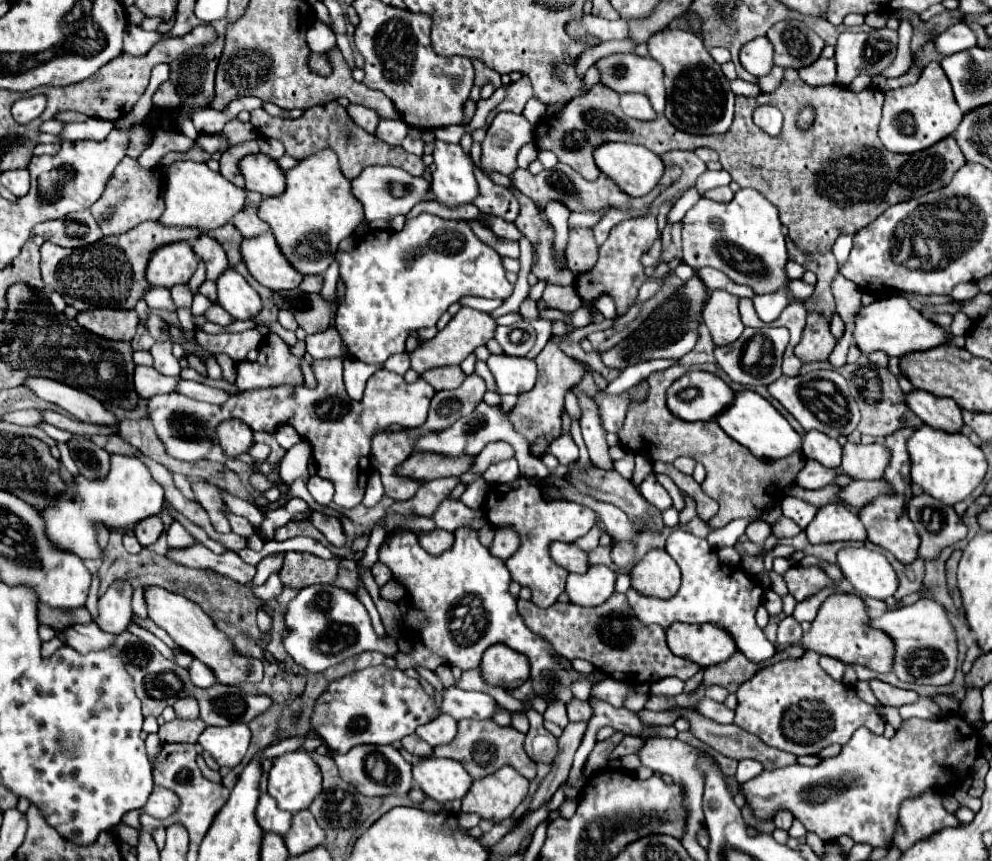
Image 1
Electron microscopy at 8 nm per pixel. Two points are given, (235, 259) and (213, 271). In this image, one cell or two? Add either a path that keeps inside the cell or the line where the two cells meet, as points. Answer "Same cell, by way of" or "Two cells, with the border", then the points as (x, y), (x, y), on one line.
Two cells, with the border (208, 233), (212, 238), (215, 238), (224, 247), (229, 262), (229, 267)

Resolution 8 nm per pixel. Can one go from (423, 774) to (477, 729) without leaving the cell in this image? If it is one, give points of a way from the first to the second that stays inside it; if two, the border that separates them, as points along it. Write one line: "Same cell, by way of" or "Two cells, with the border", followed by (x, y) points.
Two cells, with the border (433, 755), (457, 760), (464, 766), (466, 772), (468, 772), (473, 780)

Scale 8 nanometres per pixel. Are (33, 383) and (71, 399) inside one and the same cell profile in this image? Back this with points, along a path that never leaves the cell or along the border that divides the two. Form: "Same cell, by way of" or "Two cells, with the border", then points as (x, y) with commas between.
Same cell, by way of (52, 391)

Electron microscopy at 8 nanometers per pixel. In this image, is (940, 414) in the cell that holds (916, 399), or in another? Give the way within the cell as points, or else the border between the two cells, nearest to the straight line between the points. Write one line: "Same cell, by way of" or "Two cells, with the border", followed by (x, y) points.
Same cell, by way of (926, 402)

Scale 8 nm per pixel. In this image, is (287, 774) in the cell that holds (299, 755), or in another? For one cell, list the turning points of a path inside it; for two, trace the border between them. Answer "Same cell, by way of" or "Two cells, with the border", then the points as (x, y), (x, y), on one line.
Same cell, by way of (293, 765)

